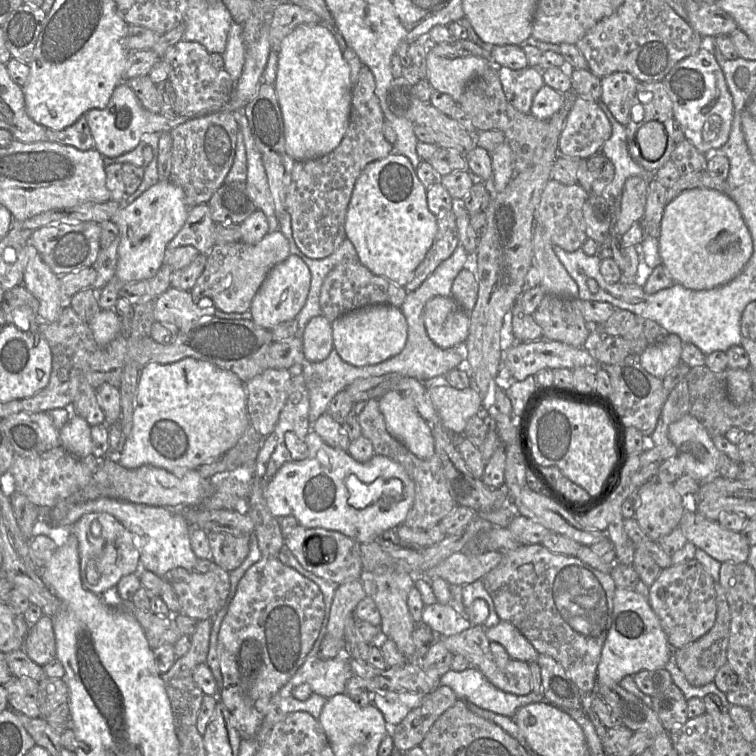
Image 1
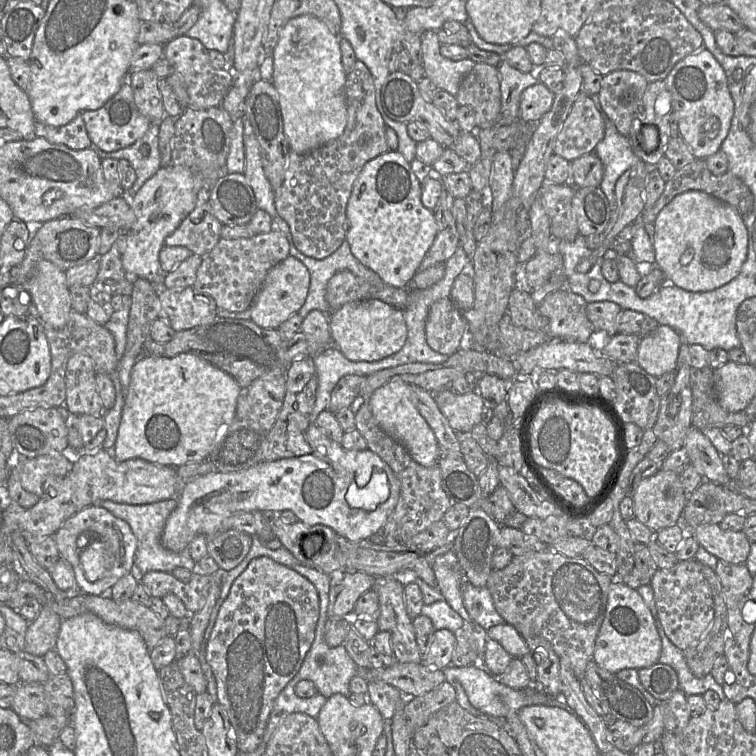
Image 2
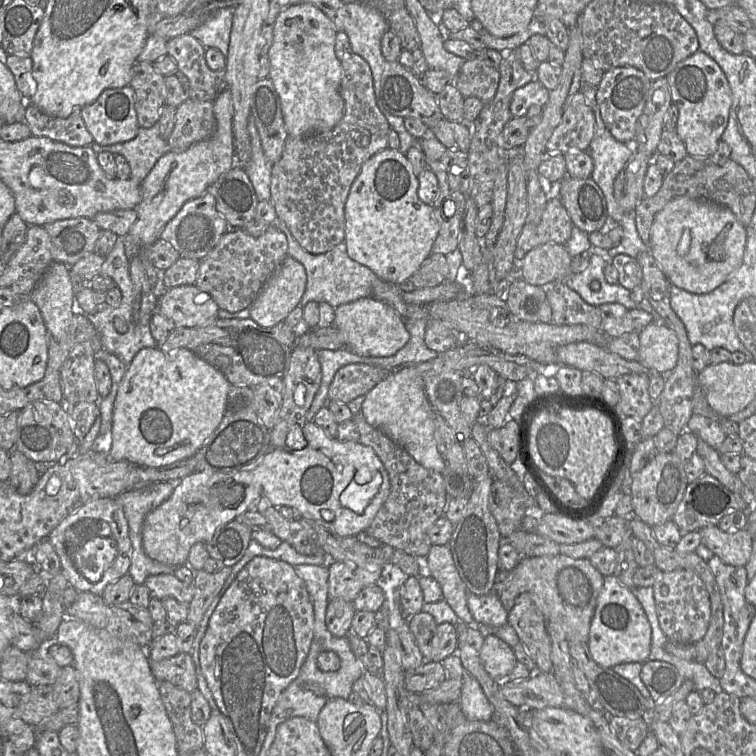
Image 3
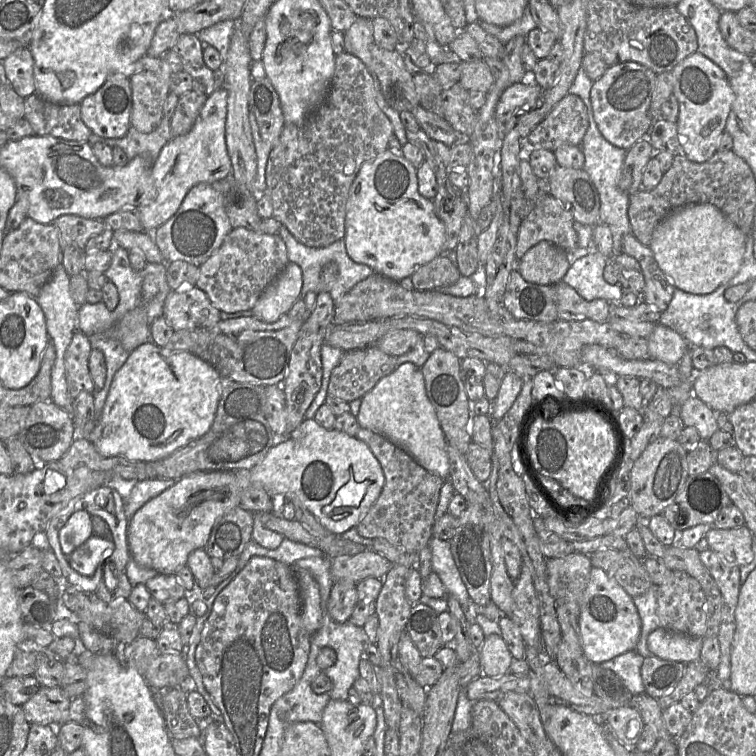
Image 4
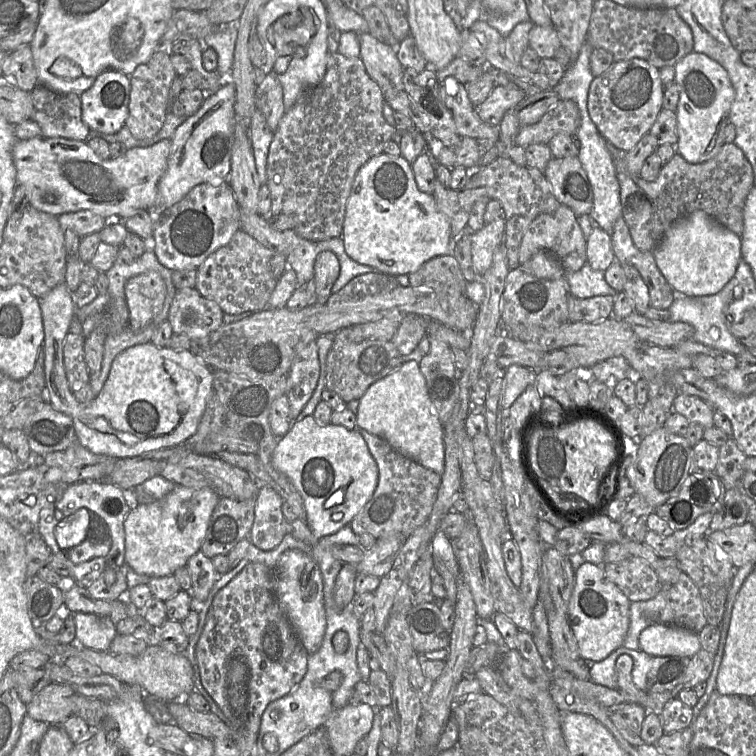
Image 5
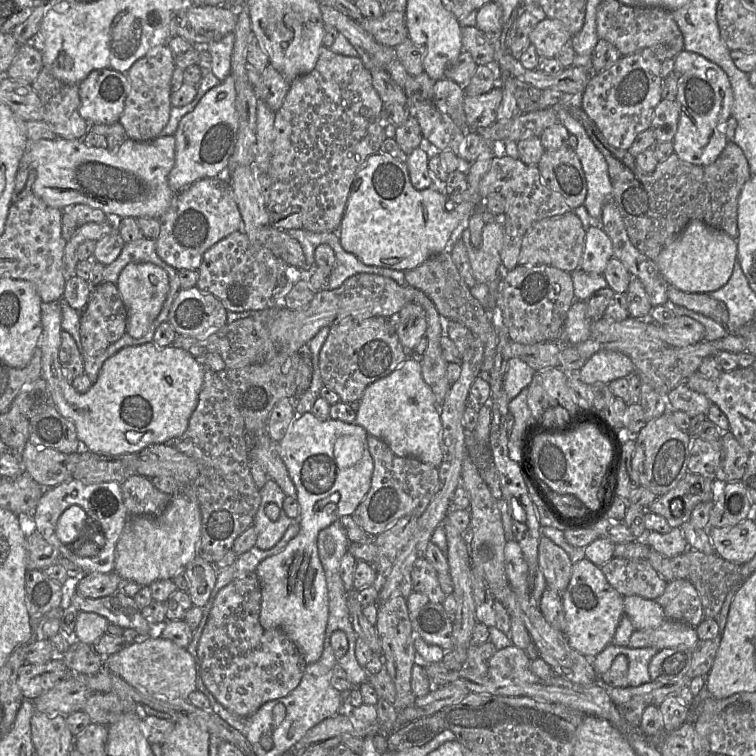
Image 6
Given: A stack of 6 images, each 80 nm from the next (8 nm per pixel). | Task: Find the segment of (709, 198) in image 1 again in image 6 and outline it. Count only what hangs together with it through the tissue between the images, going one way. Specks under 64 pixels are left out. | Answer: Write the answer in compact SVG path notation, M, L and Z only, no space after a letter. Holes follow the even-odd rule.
M692 220L658 255L655 263L669 285L689 293L710 293L730 279L737 261L737 241L722 230Z

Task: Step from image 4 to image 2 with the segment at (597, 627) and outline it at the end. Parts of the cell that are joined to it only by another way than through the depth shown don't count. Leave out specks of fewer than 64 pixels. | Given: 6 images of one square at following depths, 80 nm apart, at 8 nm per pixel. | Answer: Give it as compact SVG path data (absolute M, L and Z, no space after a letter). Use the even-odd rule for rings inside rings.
M612 579L604 620L595 643L594 661L601 668L617 674L623 669L639 670L659 663L661 651L662 642L654 618L641 596L620 579Z

